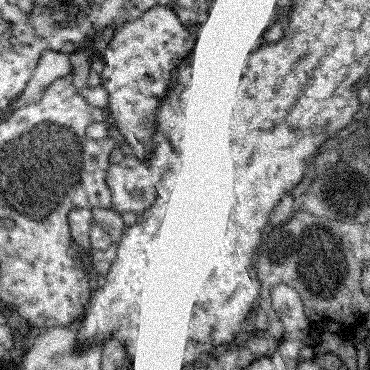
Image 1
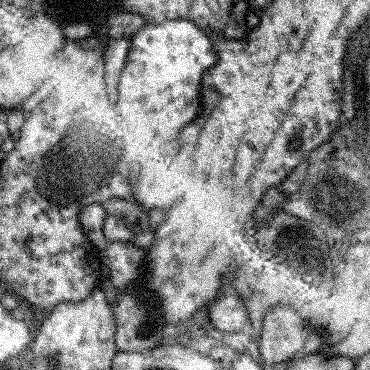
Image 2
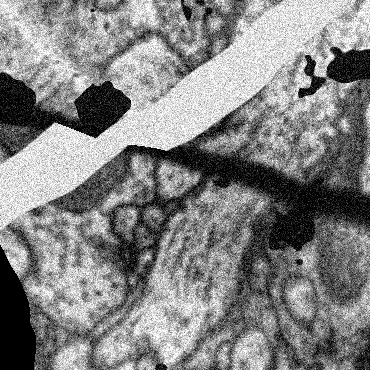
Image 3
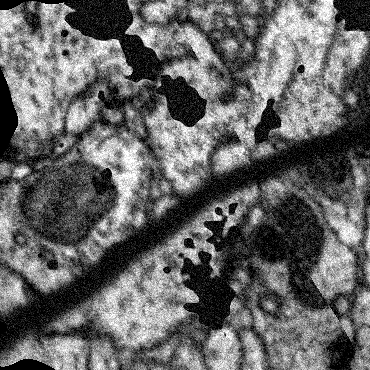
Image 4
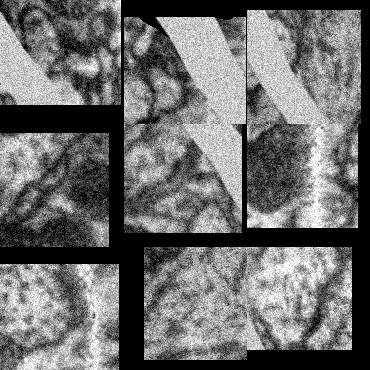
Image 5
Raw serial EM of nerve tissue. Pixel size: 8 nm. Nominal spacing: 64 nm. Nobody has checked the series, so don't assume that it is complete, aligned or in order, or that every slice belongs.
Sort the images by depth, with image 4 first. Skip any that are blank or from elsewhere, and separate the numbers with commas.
4, 3, 1, 5, 2

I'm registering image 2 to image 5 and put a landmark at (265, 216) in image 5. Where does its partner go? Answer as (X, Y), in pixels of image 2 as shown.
(56, 217)

